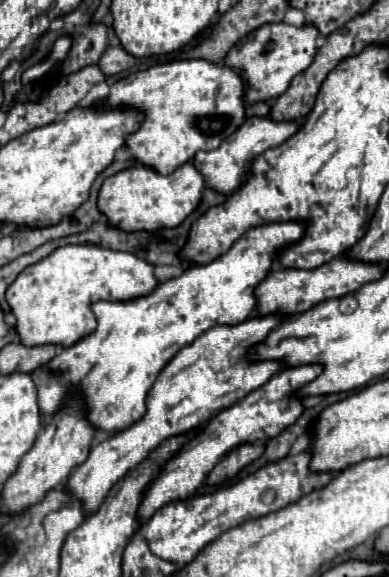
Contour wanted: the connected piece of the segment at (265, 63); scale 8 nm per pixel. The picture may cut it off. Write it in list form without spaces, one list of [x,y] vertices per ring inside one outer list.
[[[285,22],[277,24],[265,24],[257,28],[255,32],[247,34],[231,52],[225,56],[225,66],[231,70],[239,72],[245,84],[245,104],[255,104],[255,102],[271,102],[277,96],[281,96],[291,78],[303,72],[307,68],[317,52],[317,38],[319,32],[313,26],[289,26]]]

